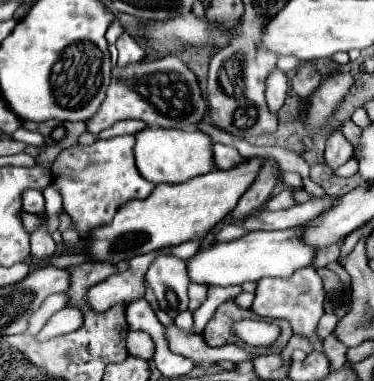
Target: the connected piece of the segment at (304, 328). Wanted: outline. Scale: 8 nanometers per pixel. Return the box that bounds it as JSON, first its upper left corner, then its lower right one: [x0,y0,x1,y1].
[251,268,325,352]

